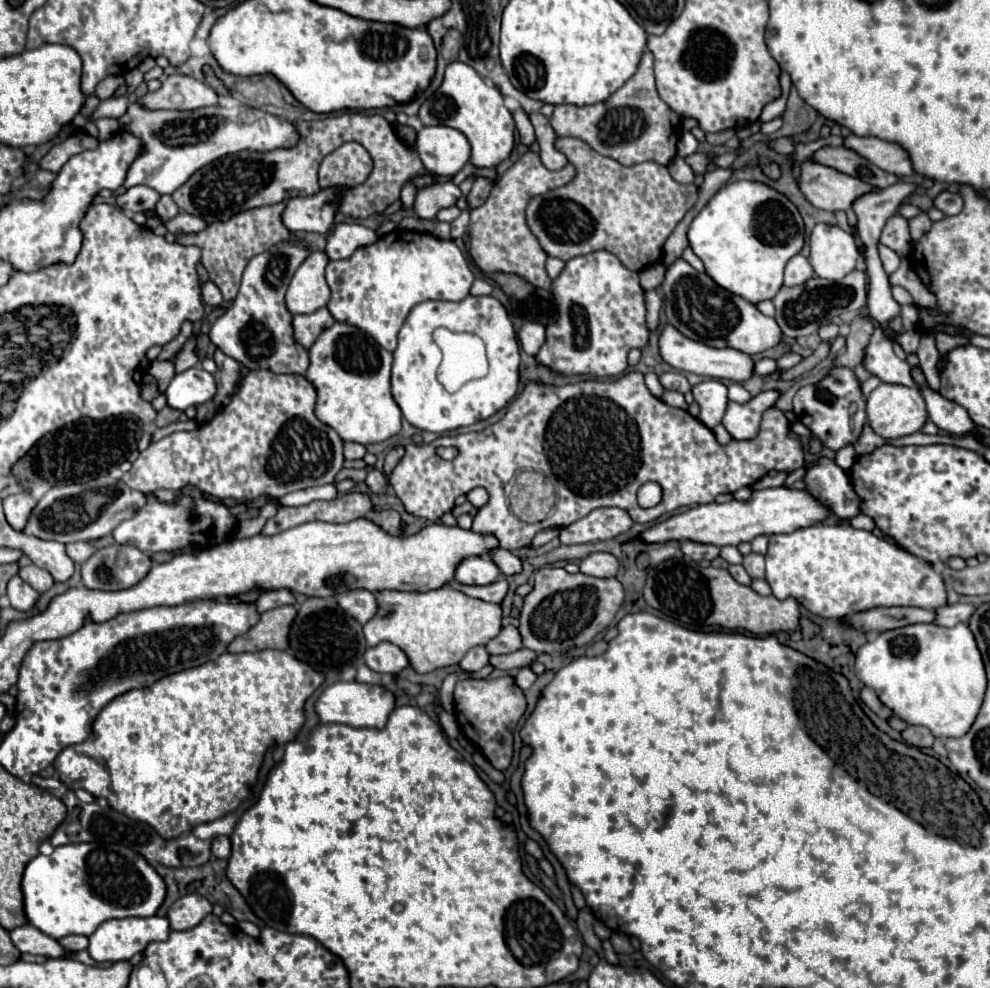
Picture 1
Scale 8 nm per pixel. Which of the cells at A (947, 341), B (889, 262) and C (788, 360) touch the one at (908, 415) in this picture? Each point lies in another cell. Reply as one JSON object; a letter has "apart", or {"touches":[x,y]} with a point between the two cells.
{"A":"apart","B":"apart","C":"apart"}

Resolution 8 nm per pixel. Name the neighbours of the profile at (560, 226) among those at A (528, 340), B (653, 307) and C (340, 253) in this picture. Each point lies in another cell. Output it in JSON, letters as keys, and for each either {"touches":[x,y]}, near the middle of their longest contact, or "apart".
{"A":"apart","B":"apart","C":"apart"}

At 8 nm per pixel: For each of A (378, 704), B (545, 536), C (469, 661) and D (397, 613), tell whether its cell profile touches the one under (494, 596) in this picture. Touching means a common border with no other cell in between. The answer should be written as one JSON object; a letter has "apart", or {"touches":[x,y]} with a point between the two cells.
{"A":"apart","B":"apart","C":"apart","D":{"touches":[473,596]}}

